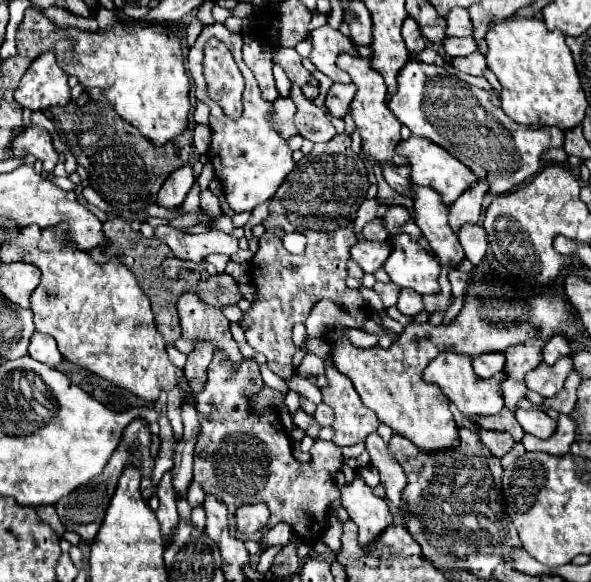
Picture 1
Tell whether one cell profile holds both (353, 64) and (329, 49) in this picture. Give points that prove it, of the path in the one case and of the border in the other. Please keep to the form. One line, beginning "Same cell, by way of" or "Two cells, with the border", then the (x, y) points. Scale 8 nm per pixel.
Two cells, with the border (351, 82), (350, 75), (337, 67), (336, 60), (344, 52), (351, 55), (358, 54)

